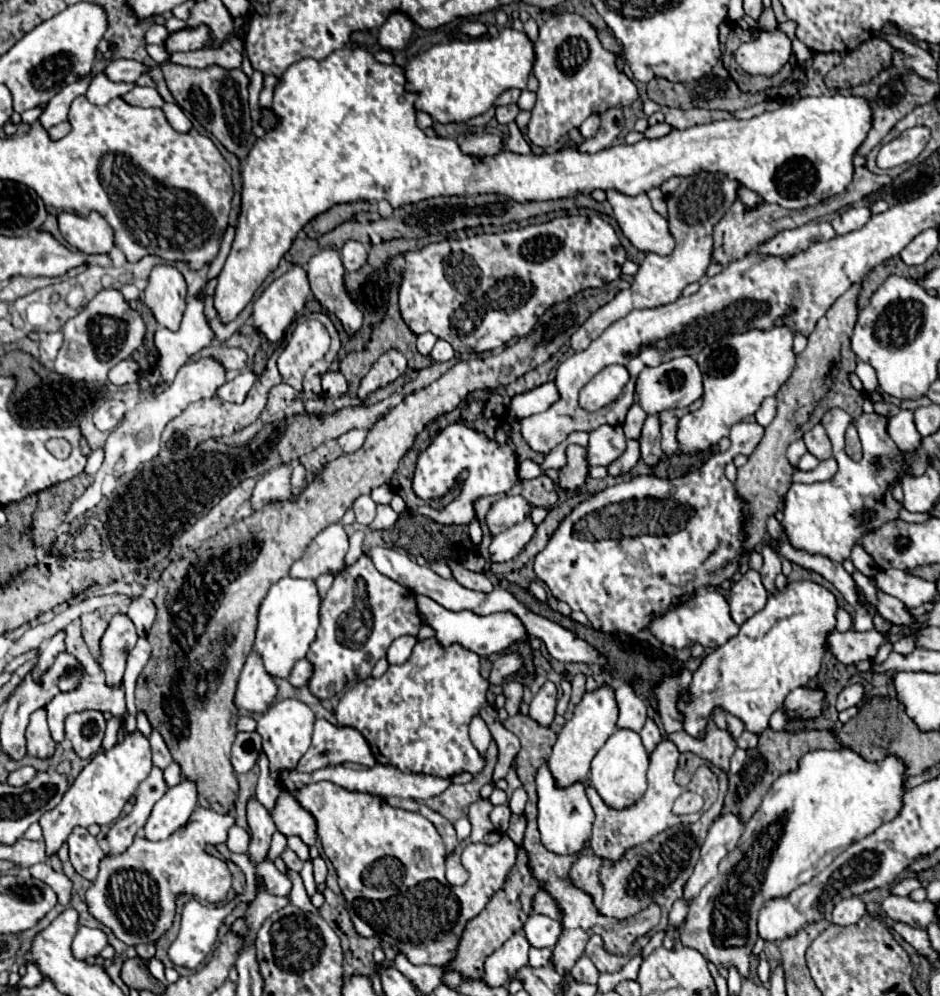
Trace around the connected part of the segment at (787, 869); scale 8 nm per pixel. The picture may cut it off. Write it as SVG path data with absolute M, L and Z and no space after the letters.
M817 749L813 753L807 753L799 759L799 767L797 771L789 771L789 773L783 773L775 783L773 787L767 791L767 795L763 797L759 809L753 813L753 817L745 823L745 831L737 843L737 847L719 863L719 873L715 879L711 879L699 893L699 897L693 901L693 905L689 907L689 915L685 919L685 927L681 931L681 943L683 947L691 947L691 949L697 949L709 963L717 965L717 967L723 967L723 969L729 969L729 967L735 967L739 971L741 977L749 977L749 971L751 971L751 951L753 951L753 945L757 941L757 915L761 911L761 907L771 901L771 899L777 899L777 897L787 897L793 889L797 889L799 885L805 885L809 883L817 873L821 873L845 847L849 847L851 843L855 841L861 841L863 837L871 835L877 827L881 827L883 823L889 823L893 821L893 817L897 817L897 813L901 811L901 797L905 793L903 789L903 781L905 781L905 765L901 765L901 759L899 757L885 757L883 761L877 761L877 763L869 763L865 761L861 755L853 753L851 749L835 749L835 751L825 751L825 749Z

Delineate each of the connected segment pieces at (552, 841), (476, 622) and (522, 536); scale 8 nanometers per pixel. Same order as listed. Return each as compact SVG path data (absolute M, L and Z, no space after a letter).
M541 765L537 773L537 795L539 795L539 831L543 845L557 855L579 855L589 845L591 825L595 819L595 813L585 795L585 785L575 783L569 789L559 789L555 787L553 775L549 773L547 765Z
M417 595L417 605L421 609L421 615L423 615L425 623L435 631L435 639L443 647L451 647L453 643L459 643L461 647L465 647L469 651L475 651L477 655L491 655L491 653L507 651L511 645L521 643L529 637L525 633L525 627L521 625L521 621L517 621L517 617L513 617L513 613L477 615L469 609L449 611L445 607L441 607L437 601L433 601L429 597L421 597L421 595Z
M527 517L525 521L521 521L521 525L513 525L513 529L507 529L505 533L495 535L491 541L491 547L489 547L491 563L513 559L531 541L535 529L537 527Z

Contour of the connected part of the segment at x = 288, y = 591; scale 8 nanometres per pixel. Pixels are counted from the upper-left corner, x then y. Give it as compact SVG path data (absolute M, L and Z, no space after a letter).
M283 577L269 589L257 613L257 635L253 649L255 653L259 653L265 671L273 679L287 679L291 675L293 665L307 655L317 625L319 625L319 593L315 581Z

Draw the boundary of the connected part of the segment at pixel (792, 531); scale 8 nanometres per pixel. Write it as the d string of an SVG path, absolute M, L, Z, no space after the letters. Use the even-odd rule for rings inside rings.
M829 409L821 423L827 429L827 435L833 445L833 457L839 465L837 473L823 483L793 483L791 489L785 495L785 507L783 507L783 521L781 527L789 539L789 543L799 549L807 551L811 555L823 555L831 561L845 561L851 553L851 547L855 541L859 541L865 533L877 529L877 525L883 525L885 521L891 521L893 517L899 517L901 503L897 503L891 497L892 487L898 482L899 473L902 470L901 463L896 461L899 448L887 433L887 417L877 413L863 413L857 421L859 427L859 439L863 443L863 449L867 449L865 457L861 461L853 461L847 457L843 449L843 435L847 425L851 423L851 417L841 409ZM863 507L871 509L875 513L873 521L861 525L857 519L857 513L863 511Z

